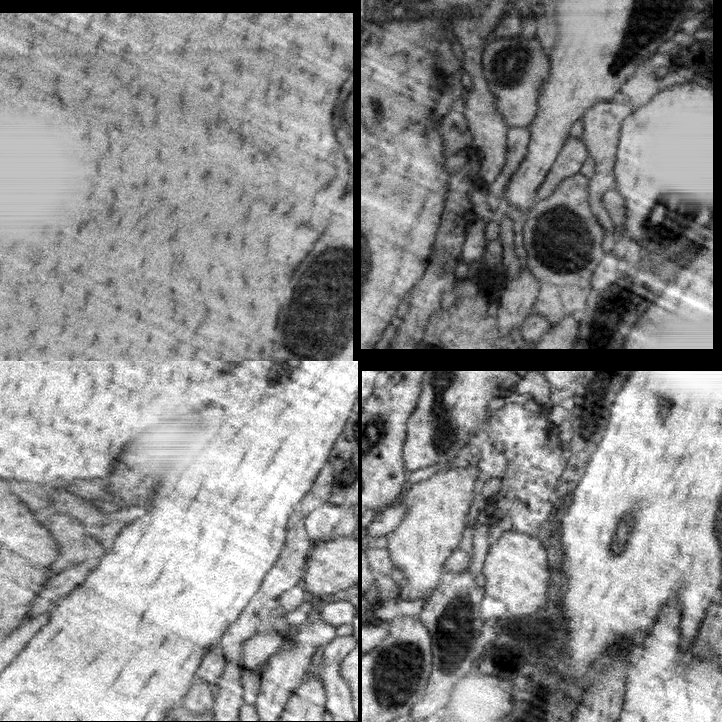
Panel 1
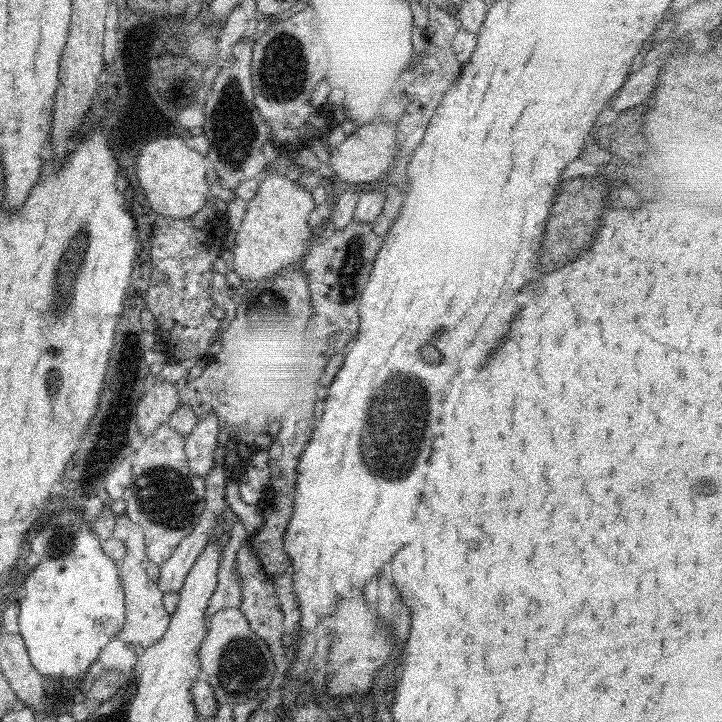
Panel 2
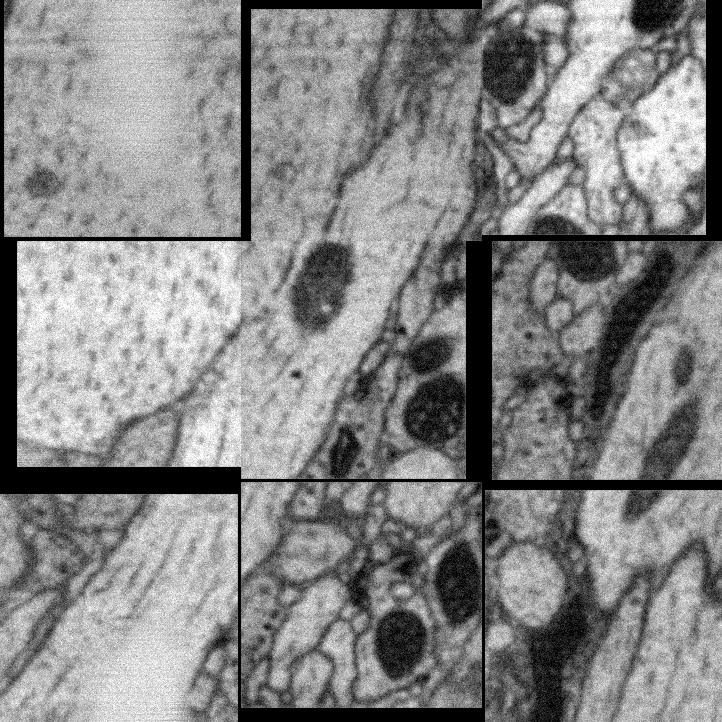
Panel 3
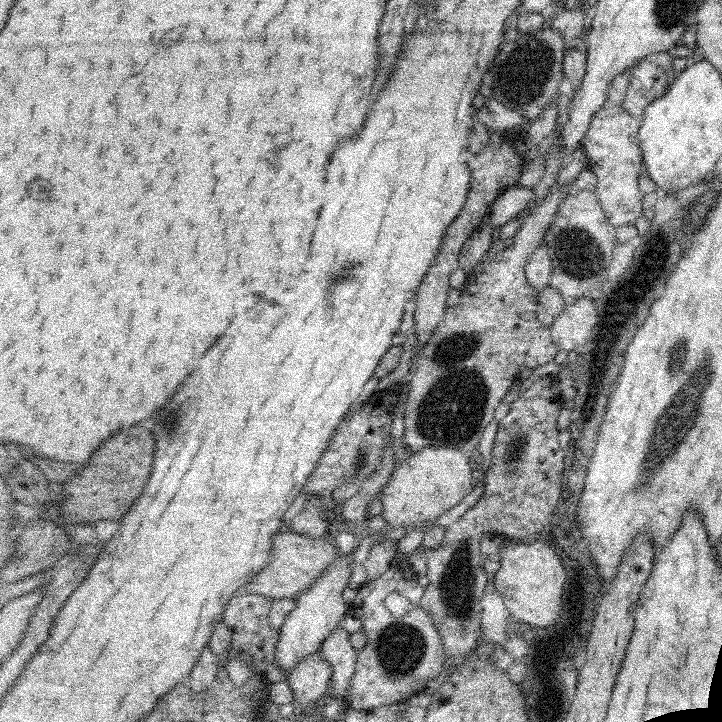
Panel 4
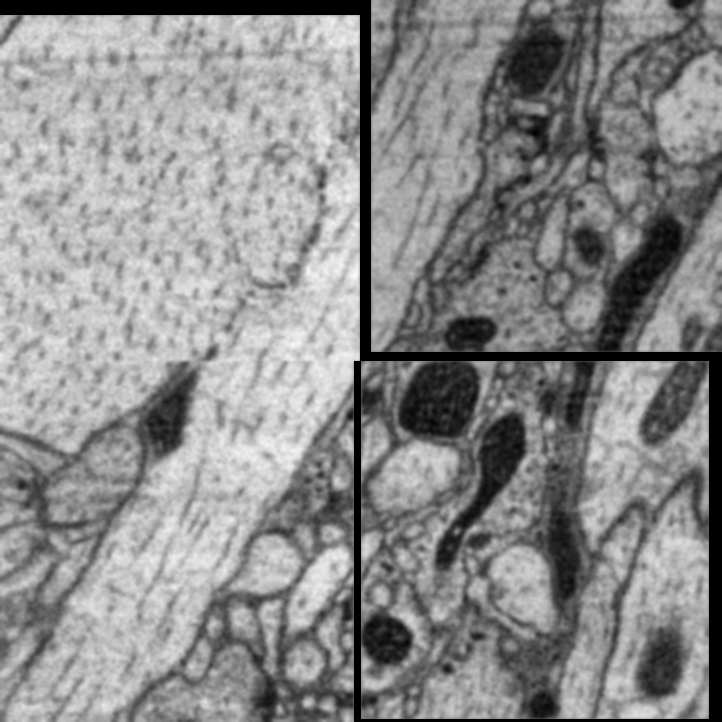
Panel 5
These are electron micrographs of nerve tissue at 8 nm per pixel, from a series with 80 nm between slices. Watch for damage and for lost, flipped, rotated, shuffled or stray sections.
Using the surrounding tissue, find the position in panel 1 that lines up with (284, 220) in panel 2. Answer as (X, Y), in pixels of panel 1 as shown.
(418, 521)

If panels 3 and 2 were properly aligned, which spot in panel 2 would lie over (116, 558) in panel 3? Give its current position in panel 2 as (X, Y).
(575, 144)

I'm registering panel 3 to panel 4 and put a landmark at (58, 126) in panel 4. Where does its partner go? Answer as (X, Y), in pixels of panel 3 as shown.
(61, 121)

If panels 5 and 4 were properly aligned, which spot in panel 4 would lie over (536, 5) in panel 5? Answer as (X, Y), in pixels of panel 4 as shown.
(527, 14)

